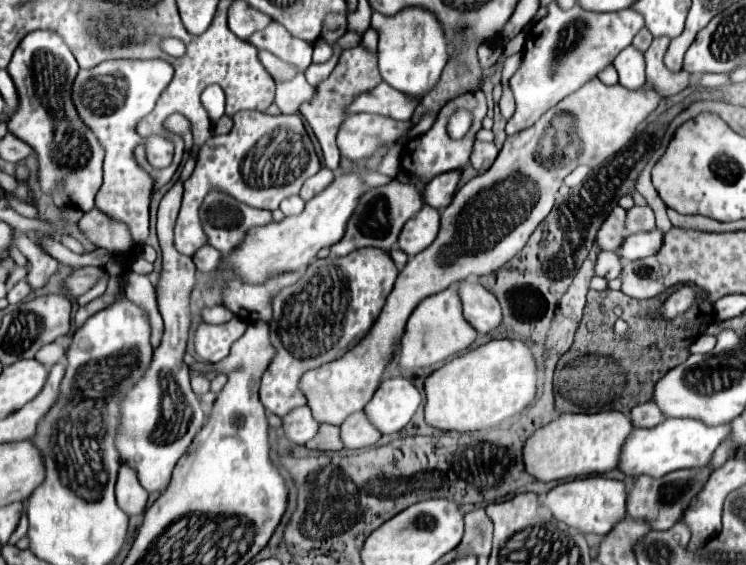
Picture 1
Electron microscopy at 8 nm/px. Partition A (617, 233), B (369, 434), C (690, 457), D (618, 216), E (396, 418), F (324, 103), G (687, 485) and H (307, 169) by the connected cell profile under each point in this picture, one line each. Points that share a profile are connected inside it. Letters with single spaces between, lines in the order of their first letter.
A D
B
C
E
F
G
H

